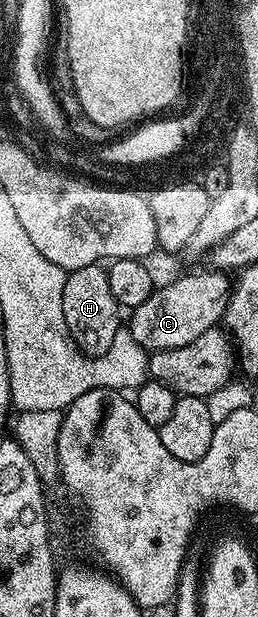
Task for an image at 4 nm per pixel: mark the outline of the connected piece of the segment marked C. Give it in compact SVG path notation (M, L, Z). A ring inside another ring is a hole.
M206 272L187 273L168 285L160 284L145 303L130 310L131 337L138 348L151 351L185 347L185 343L193 343L197 335L205 335L205 331L216 328L222 322L233 281L226 272Z

